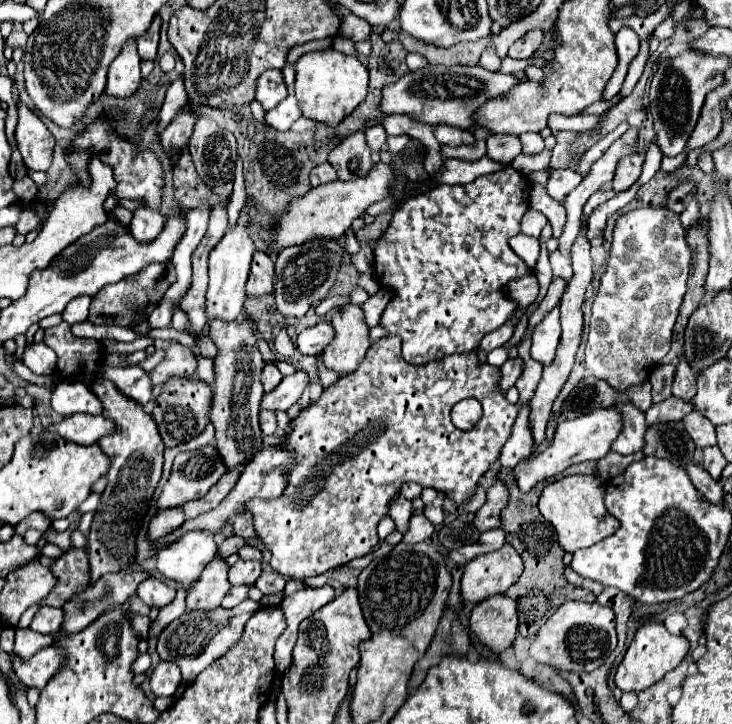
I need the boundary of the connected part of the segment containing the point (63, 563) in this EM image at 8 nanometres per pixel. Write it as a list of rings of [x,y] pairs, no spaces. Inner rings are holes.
[[[70,549],[50,569],[56,575],[58,583],[52,589],[52,593],[42,601],[42,605],[62,607],[76,593],[80,593],[84,589],[84,585],[88,585],[88,557],[86,557],[86,551]]]

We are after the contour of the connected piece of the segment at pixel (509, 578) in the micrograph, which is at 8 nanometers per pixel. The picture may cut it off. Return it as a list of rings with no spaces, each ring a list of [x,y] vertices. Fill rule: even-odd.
[[[508,543],[496,553],[486,553],[472,559],[464,567],[462,575],[462,605],[478,605],[488,597],[506,593],[506,589],[520,579],[522,569],[524,565],[520,555]]]

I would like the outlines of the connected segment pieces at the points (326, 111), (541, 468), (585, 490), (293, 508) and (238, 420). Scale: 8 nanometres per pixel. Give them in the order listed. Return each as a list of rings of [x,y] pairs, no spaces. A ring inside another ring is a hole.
[[[334,49],[306,53],[296,61],[296,99],[302,115],[326,127],[336,127],[366,99],[368,69],[358,61],[358,57],[342,55]]]
[[[606,407],[606,409],[586,413],[584,417],[576,417],[572,421],[560,421],[556,435],[554,435],[552,443],[546,447],[546,451],[532,459],[520,461],[520,465],[514,469],[514,477],[516,477],[520,491],[528,493],[538,481],[554,477],[570,465],[576,465],[582,461],[596,461],[596,459],[604,457],[610,451],[616,437],[620,435],[622,427],[624,427],[624,421],[622,421],[618,407]]]
[[[570,475],[556,479],[544,487],[538,507],[544,519],[556,529],[558,543],[564,553],[574,553],[578,549],[590,547],[600,539],[612,535],[620,527],[618,519],[608,513],[604,505],[604,495],[604,481],[600,481],[600,477],[596,475]]]
[[[386,335],[382,337],[380,341],[376,341],[368,355],[364,357],[364,361],[360,363],[360,369],[356,369],[354,373],[350,375],[342,375],[334,385],[330,385],[328,389],[324,389],[324,393],[320,395],[320,399],[316,403],[310,403],[308,407],[304,407],[296,419],[290,421],[292,429],[290,433],[282,439],[282,445],[284,449],[290,449],[292,455],[294,455],[294,461],[288,465],[286,469],[286,475],[288,475],[288,483],[286,483],[286,489],[284,493],[278,497],[278,499],[250,499],[246,505],[244,505],[244,513],[248,511],[254,519],[254,529],[258,535],[262,535],[262,543],[266,545],[266,549],[272,553],[272,569],[284,577],[290,577],[290,579],[308,579],[308,577],[316,577],[316,575],[322,575],[330,569],[336,569],[340,565],[346,565],[350,563],[352,559],[356,557],[364,557],[368,555],[370,551],[374,551],[378,547],[378,523],[382,517],[388,515],[388,507],[390,507],[390,501],[400,493],[400,485],[406,483],[406,481],[414,481],[422,487],[430,487],[430,489],[436,489],[440,491],[442,495],[446,495],[450,501],[454,501],[456,505],[462,505],[466,501],[470,501],[476,493],[476,487],[478,487],[478,481],[480,477],[488,471],[488,467],[498,459],[500,455],[500,449],[504,447],[504,443],[508,441],[508,437],[512,435],[512,425],[518,417],[518,407],[516,405],[510,405],[500,389],[500,379],[502,379],[502,373],[498,367],[492,367],[488,363],[480,363],[478,361],[478,355],[472,351],[472,353],[464,353],[460,357],[444,357],[444,361],[432,361],[432,365],[420,365],[420,369],[416,369],[414,365],[404,365],[404,359],[402,359],[402,341],[400,337],[396,335]],[[468,397],[474,397],[482,403],[482,409],[484,409],[484,415],[480,417],[480,421],[476,423],[476,427],[472,431],[462,431],[462,429],[456,429],[452,425],[452,419],[450,419],[450,411],[452,407],[462,401],[462,399],[468,399]]]
[[[214,321],[214,325],[210,327],[210,339],[216,343],[220,351],[220,355],[214,361],[216,381],[214,381],[210,421],[216,427],[216,447],[220,449],[220,455],[224,457],[228,469],[232,469],[242,461],[246,461],[248,455],[254,453],[262,443],[258,413],[260,413],[260,399],[264,395],[260,383],[264,361],[256,347],[252,325],[238,325],[236,321],[232,323]]]

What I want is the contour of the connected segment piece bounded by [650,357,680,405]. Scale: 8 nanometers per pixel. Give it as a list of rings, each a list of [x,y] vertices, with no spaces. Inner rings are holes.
[[[676,357],[668,365],[658,365],[656,369],[652,369],[650,383],[652,383],[652,401],[654,401],[654,405],[672,397],[672,381],[674,381],[678,363],[680,363],[680,359]]]

